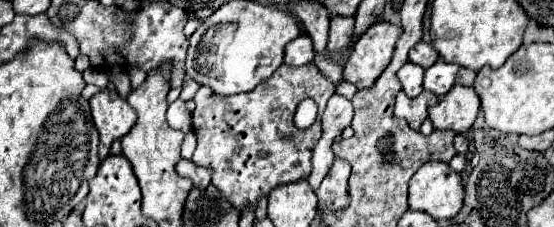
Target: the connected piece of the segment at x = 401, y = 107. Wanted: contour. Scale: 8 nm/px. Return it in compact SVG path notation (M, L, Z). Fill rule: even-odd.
M399 91L397 103L395 103L395 117L403 117L403 119L407 119L411 129L419 129L427 117L427 109L433 105L433 101L435 101L435 95L429 91L423 91L415 99L409 99L403 91Z

